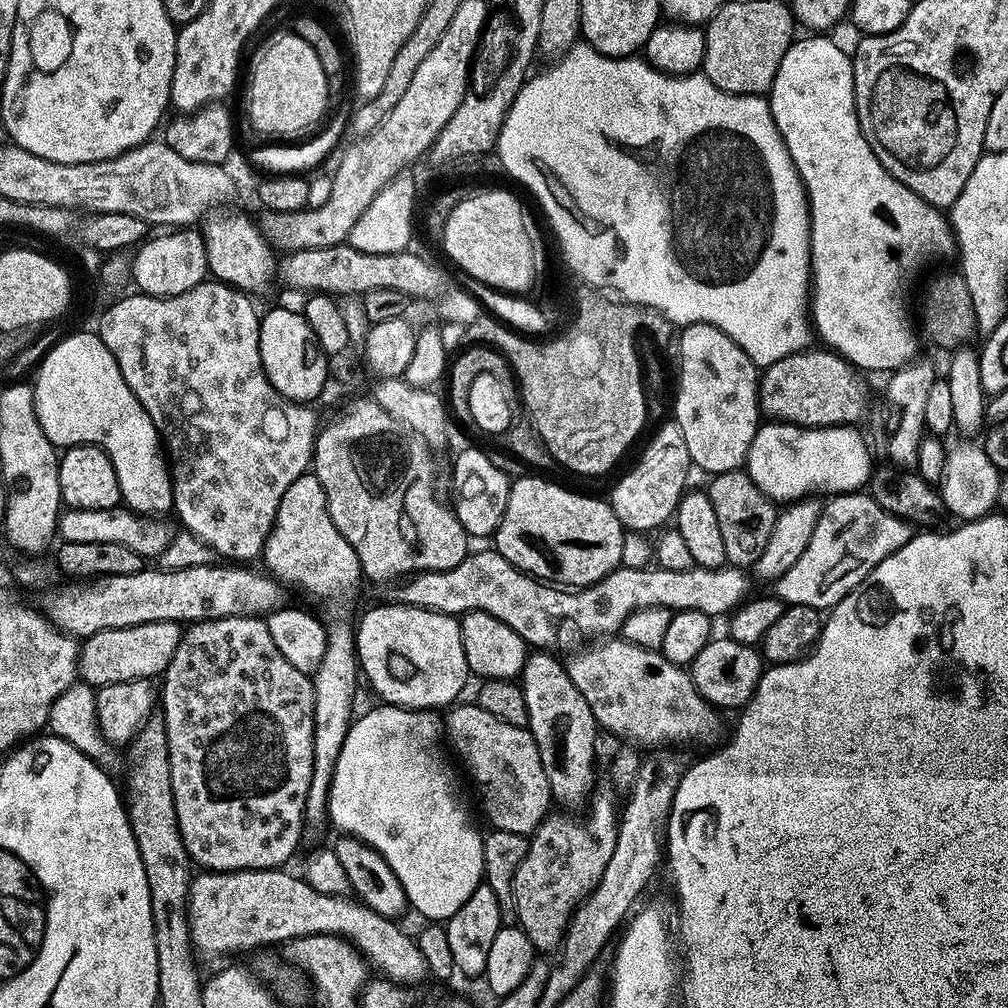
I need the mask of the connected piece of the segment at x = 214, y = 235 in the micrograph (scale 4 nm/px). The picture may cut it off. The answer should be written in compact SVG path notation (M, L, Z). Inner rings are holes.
M242 212L207 217L202 227L208 271L222 284L230 284L245 294L259 298L278 274L278 256L264 253L264 238Z

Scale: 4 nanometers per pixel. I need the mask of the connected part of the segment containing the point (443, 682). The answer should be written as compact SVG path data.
M389 602L389 604L380 604L377 608L372 608L364 617L361 618L360 624L355 625L356 633L356 658L358 661L359 671L368 679L368 684L381 697L379 698L385 704L395 704L397 708L414 708L417 710L440 710L443 704L451 705L453 702L461 699L460 691L467 686L470 681L468 663L466 654L462 650L462 634L460 633L460 622L455 616L448 616L445 612L431 612L428 608L415 608L409 604L398 604Z

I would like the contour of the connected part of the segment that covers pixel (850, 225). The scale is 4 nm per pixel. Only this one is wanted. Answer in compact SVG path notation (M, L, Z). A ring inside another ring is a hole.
M808 34L805 40L793 39L786 50L782 62L772 79L770 95L767 97L768 107L772 109L772 120L776 124L788 153L792 165L800 173L800 180L804 183L806 193L806 207L810 213L810 227L812 230L812 278L810 281L810 320L814 325L814 332L825 340L831 351L840 353L849 364L857 369L869 368L872 372L891 373L913 359L912 343L916 340L916 332L912 329L912 320L908 317L908 291L916 280L920 268L927 266L931 260L939 256L948 256L957 251L956 237L950 227L950 220L941 209L933 204L927 204L914 190L910 190L902 182L895 180L885 168L881 166L875 151L866 137L860 133L860 123L856 117L856 90L852 86L852 62L849 53L844 53L838 45L824 34Z

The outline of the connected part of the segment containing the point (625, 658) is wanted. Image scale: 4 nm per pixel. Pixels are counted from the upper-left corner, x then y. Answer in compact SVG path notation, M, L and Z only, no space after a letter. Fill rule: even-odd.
M600 638L584 647L588 646L566 660L566 667L570 682L578 687L603 731L651 748L678 742L713 747L721 741L721 713L702 698L687 667L670 662L655 648L634 646L623 638Z

